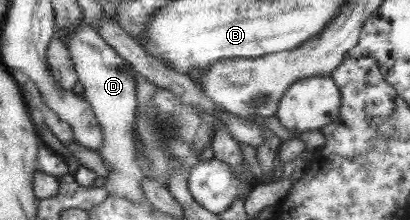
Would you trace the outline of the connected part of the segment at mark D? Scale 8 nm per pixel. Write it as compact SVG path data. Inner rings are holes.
M81 22L60 38L69 52L77 76L80 96L88 103L103 136L96 154L106 162L109 176L100 179L107 190L108 197L120 197L133 203L147 203L143 197L139 180L143 174L136 167L134 159L133 133L136 110L136 81L134 72L120 55L108 46L89 24Z

